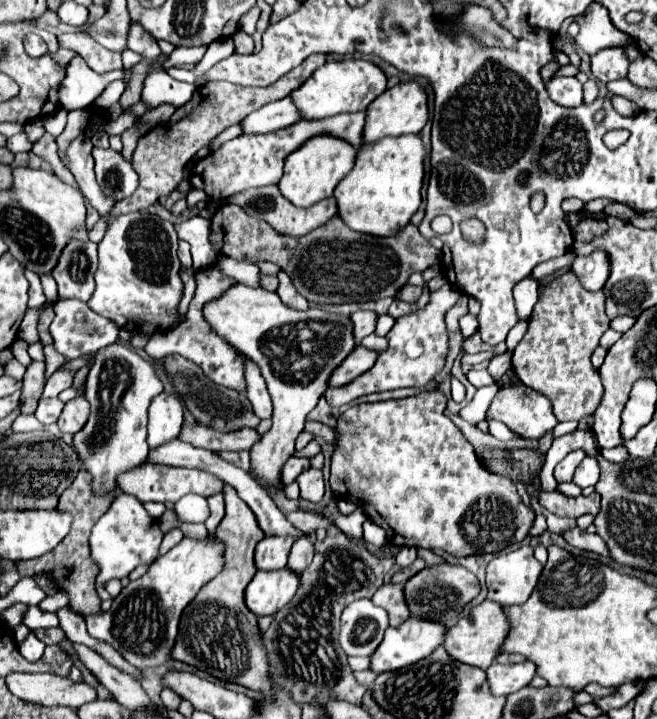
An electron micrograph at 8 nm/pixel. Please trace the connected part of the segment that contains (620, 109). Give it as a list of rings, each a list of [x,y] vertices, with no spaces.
[[[614,95],[611,98],[611,102],[615,110],[624,117],[633,116],[634,113],[637,115],[641,111],[641,109],[634,102],[627,100],[622,96]]]

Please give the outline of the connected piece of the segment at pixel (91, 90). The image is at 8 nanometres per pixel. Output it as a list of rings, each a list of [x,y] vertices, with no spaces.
[[[77,56],[69,64],[67,80],[63,82],[61,100],[63,100],[63,104],[65,104],[67,110],[77,110],[77,108],[91,106],[97,96],[105,90],[107,84],[123,77],[123,68],[101,76],[101,74],[93,72],[91,68],[87,68],[87,64],[83,64],[83,58]]]

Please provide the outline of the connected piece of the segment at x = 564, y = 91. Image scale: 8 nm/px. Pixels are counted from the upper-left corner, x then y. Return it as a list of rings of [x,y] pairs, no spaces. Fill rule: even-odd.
[[[555,76],[547,82],[547,92],[553,102],[573,108],[583,104],[583,84],[577,78]]]

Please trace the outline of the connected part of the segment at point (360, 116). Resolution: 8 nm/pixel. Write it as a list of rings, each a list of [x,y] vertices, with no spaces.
[[[353,112],[351,116],[343,114],[343,116],[333,116],[331,120],[319,120],[319,122],[301,120],[301,122],[293,124],[291,128],[283,128],[283,130],[269,132],[269,134],[241,134],[239,138],[221,144],[207,158],[199,160],[191,168],[189,182],[191,182],[191,186],[201,188],[207,196],[211,196],[215,200],[227,200],[229,196],[243,192],[247,188],[271,186],[281,180],[285,158],[291,152],[295,152],[299,148],[299,144],[303,144],[313,134],[331,132],[331,134],[345,138],[355,148],[359,148],[363,144],[363,126],[365,126],[365,112]]]

